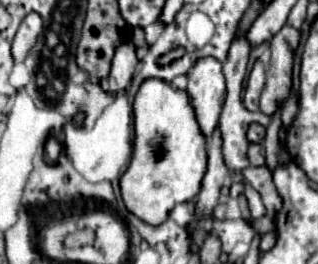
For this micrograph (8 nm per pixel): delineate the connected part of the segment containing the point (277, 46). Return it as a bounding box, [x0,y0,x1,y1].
[261,24,299,116]

